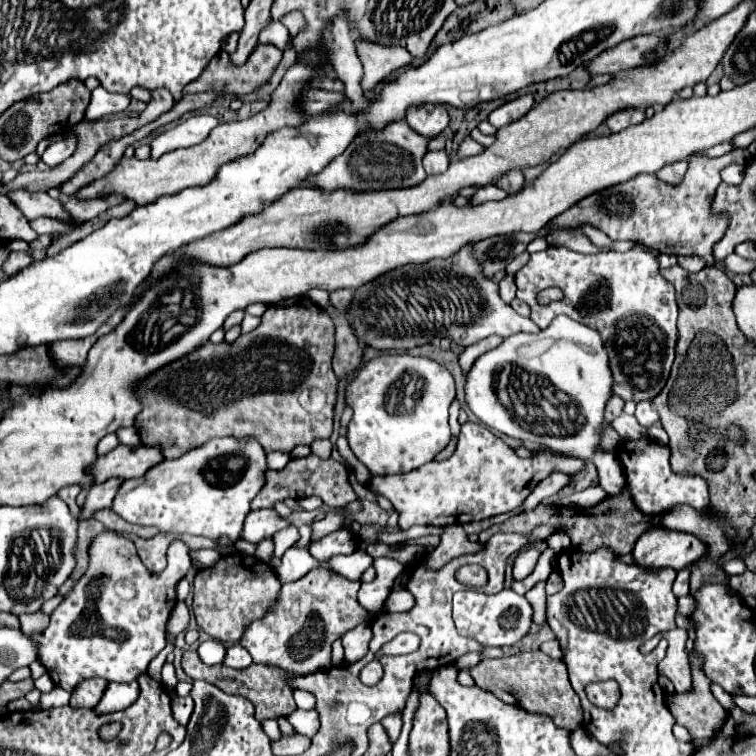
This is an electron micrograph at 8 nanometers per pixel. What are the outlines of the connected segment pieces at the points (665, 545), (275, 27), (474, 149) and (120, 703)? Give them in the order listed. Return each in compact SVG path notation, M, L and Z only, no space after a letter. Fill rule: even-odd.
M653 527L653 531L645 531L645 535L641 535L635 543L633 549L633 557L635 563L641 567L671 567L675 571L685 569L687 565L691 565L693 561L701 559L707 553L707 545L693 533L685 533L685 531L669 531L667 527Z
M271 21L269 27L265 27L265 31L259 35L259 41L269 41L271 45L277 45L281 49L287 47L290 39L290 35L287 35L287 29L279 21Z
M467 137L467 139L459 145L455 159L465 159L465 157L471 157L471 155L477 155L479 151L483 151L483 147L481 147L479 143L475 143L471 137Z
M137 681L109 683L109 687L105 689L105 695L99 701L99 705L95 707L95 711L97 711L97 715L121 711L121 709L133 705L133 701L137 699L137 695L139 695L139 683Z

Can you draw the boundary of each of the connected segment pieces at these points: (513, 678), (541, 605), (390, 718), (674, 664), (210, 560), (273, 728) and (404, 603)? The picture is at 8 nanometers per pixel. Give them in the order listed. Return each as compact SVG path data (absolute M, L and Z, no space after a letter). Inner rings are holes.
M531 651L531 653L517 653L503 659L481 659L477 667L469 669L469 673L475 679L477 687L497 695L497 699L501 699L503 703L515 703L527 711L549 715L557 727L569 731L581 727L583 709L577 693L569 683L563 661L549 659L549 655L541 651Z
M545 581L537 583L531 591L527 591L527 601L533 605L533 623L543 625L545 623Z
M397 713L397 715L387 715L385 717L385 721L381 721L383 723L383 727L385 727L385 731L387 731L387 735L389 735L389 741L393 743L397 737L399 737L399 731L401 731L401 713Z
M673 629L667 633L667 655L659 663L659 673L667 673L667 677L673 681L675 689L689 689L693 691L691 683L691 669L685 653L685 641L687 641L687 631L683 629Z
M197 549L197 551L191 551L191 559L201 561L205 567L213 567L213 563L217 563L217 559L221 559L221 555L211 549Z
M275 719L262 721L261 726L272 741L277 741L281 738L281 730Z
M406 589L392 590L384 603L384 607L391 612L404 612L410 610L415 599Z

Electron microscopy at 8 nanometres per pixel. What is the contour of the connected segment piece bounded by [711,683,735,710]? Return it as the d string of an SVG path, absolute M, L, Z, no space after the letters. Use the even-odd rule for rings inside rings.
M712 683L711 691L724 709L731 710L733 706L735 706L732 700L732 696L727 693L721 686L717 685L716 683Z

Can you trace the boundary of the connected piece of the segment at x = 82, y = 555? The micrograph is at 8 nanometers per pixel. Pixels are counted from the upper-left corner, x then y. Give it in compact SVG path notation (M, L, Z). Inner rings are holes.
M87 519L79 523L79 533L77 533L77 547L75 547L75 559L77 559L77 567L73 569L73 579L77 581L85 569L87 569L87 549L89 543L95 535L99 535L101 531L105 531L105 527L97 521L97 519Z

